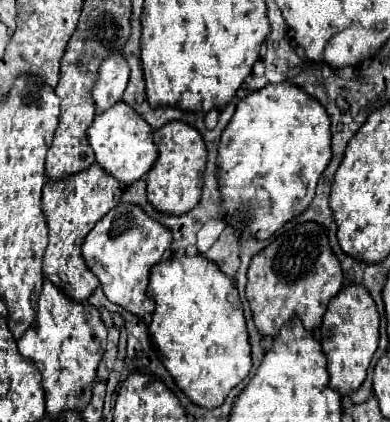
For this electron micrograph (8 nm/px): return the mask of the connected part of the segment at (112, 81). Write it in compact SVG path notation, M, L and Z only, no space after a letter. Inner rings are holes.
M121 52L111 54L99 68L99 80L93 88L93 100L97 104L97 110L107 110L115 102L121 100L121 94L125 92L129 80L129 66Z

